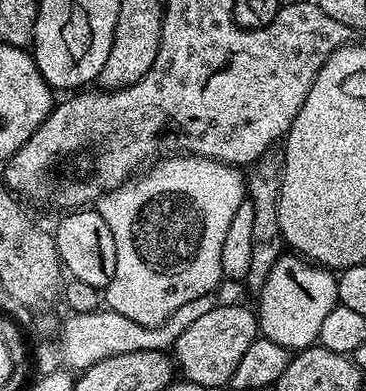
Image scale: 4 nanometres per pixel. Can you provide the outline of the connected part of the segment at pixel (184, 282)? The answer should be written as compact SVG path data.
M189 152L175 157L178 158L175 162L170 158L173 157L155 161L142 172L147 174L139 173L129 184L118 187L116 192L103 194L97 209L110 226L112 240L118 249L118 272L104 288L105 305L116 313L126 314L129 320L140 325L160 325L190 298L206 296L223 281L220 268L223 233L228 232L228 220L243 201L238 195L240 178L238 182L237 169L220 162L200 160L197 154Z

